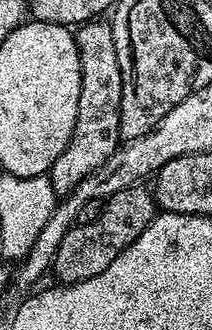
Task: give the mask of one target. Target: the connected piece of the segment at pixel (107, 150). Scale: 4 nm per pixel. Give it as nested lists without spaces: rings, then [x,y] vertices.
[[[105,19],[90,20],[86,24],[77,25],[74,32],[76,50],[80,54],[80,102],[76,106],[76,126],[72,126],[72,138],[68,138],[68,146],[52,162],[48,177],[52,190],[58,198],[67,196],[96,166],[109,158],[120,147],[118,127],[120,126],[120,98],[122,97],[122,75],[120,74],[120,58],[116,58],[116,42],[114,29]]]

